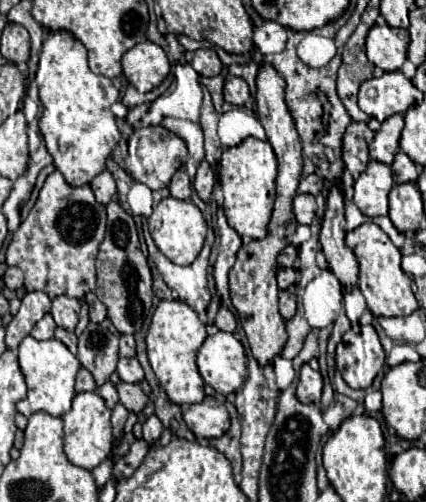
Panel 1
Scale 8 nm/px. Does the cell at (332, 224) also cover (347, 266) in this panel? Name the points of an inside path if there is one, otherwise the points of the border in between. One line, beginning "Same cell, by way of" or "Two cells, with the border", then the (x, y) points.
Same cell, by way of (339, 244)

